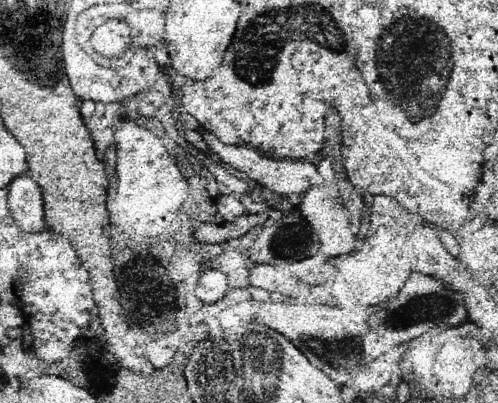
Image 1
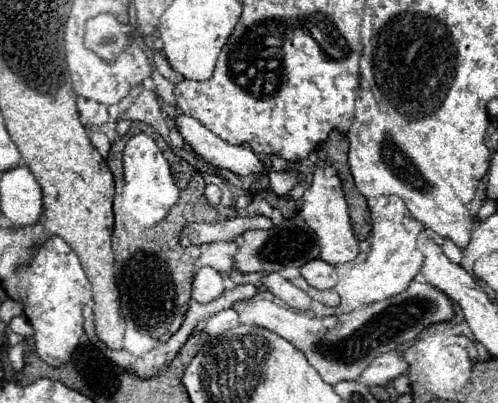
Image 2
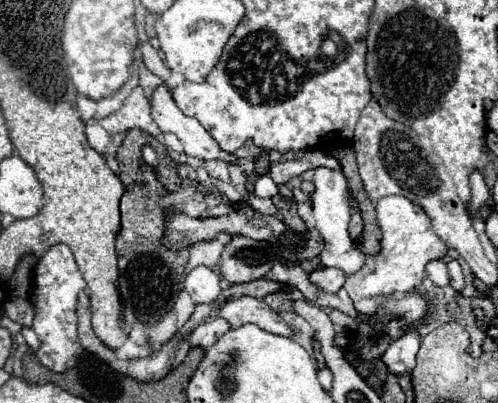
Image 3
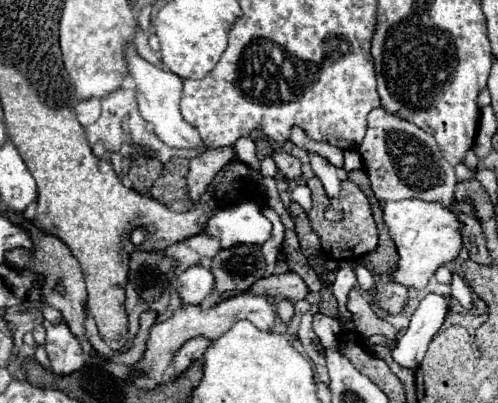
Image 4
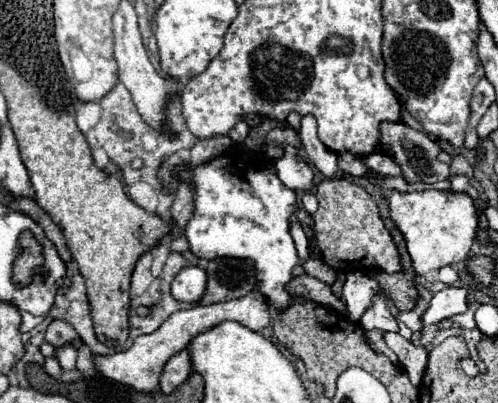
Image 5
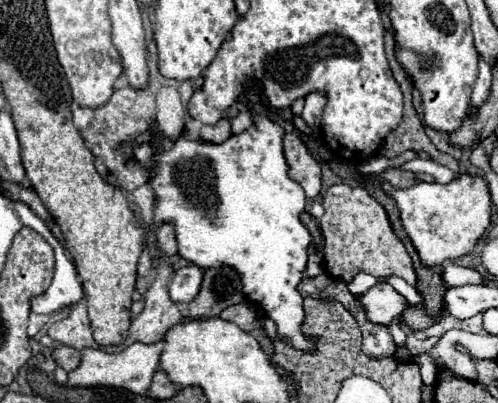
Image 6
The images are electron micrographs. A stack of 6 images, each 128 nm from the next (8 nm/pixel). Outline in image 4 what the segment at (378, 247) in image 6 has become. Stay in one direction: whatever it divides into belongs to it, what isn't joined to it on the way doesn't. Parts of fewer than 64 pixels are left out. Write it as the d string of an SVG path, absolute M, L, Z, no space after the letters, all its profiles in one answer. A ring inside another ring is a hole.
M318 178L308 180L308 188L312 190L312 200L314 200L314 206L308 212L308 218L310 218L312 230L320 236L322 250L326 252L328 258L334 260L334 242L340 246L340 252L342 252L340 260L344 260L344 250L348 250L356 258L360 258L360 256L366 256L366 254L370 254L378 248L378 228L376 228L376 222L372 218L372 208L370 208L370 202L366 198L366 194L358 188L358 184L354 184L352 180L344 180L338 196L328 196ZM330 208L340 210L342 218L340 220L328 220L324 214Z

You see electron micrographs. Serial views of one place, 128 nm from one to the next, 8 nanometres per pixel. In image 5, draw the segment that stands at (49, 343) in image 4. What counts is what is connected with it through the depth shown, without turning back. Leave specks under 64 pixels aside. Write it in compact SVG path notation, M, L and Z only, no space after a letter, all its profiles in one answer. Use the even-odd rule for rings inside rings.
M64 344L56 350L56 358L62 366L62 370L74 370L74 364L76 364L76 350L70 346L70 344Z

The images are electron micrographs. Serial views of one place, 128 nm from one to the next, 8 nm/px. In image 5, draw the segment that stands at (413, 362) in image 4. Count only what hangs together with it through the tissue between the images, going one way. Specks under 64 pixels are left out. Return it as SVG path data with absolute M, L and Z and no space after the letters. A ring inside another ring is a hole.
M448 286L440 292L434 294L428 310L424 312L424 330L420 334L420 340L428 344L432 336L438 332L438 324L444 318L464 314L468 310L468 290L466 288L456 288Z

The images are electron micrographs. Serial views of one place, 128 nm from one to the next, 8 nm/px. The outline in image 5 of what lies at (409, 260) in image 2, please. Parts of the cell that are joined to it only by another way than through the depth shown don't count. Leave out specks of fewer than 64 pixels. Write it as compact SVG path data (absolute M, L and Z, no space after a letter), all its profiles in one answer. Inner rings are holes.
M422 190L422 192L398 192L388 194L390 214L398 230L404 234L414 270L418 276L430 270L440 270L454 262L466 260L480 226L478 206L466 192L444 192L444 190Z

